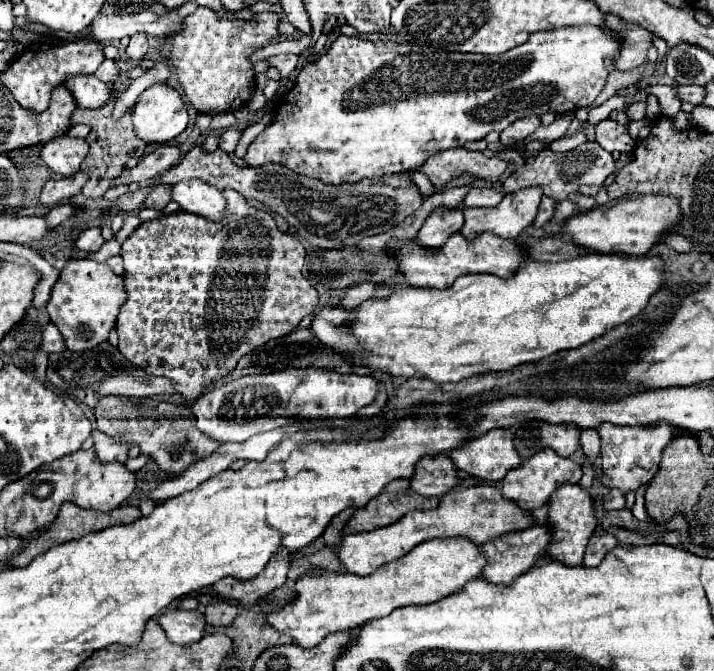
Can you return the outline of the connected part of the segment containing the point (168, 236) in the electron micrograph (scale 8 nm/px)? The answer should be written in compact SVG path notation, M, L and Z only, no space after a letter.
M223 189L227 201L225 221L205 221L195 213L177 211L141 223L121 245L127 301L117 317L119 351L153 375L175 381L177 393L191 405L217 377L229 373L239 357L265 345L269 339L291 333L299 321L313 315L319 303L317 291L303 277L305 245L279 231L275 219L247 203L235 189Z

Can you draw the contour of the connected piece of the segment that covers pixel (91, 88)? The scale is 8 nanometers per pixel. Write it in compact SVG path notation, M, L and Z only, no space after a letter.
M77 75L77 77L67 77L63 83L69 93L73 95L75 103L85 109L97 109L105 105L105 101L111 95L111 89L107 83L95 79L93 75Z

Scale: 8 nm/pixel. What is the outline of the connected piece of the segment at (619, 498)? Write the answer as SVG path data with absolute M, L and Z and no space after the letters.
M609 489L609 493L603 497L605 509L623 509L625 507L625 495L619 489Z

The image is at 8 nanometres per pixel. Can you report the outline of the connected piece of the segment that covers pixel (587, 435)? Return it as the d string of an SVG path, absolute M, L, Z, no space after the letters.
M581 429L581 447L589 461L593 463L595 457L599 455L599 435L595 429Z

